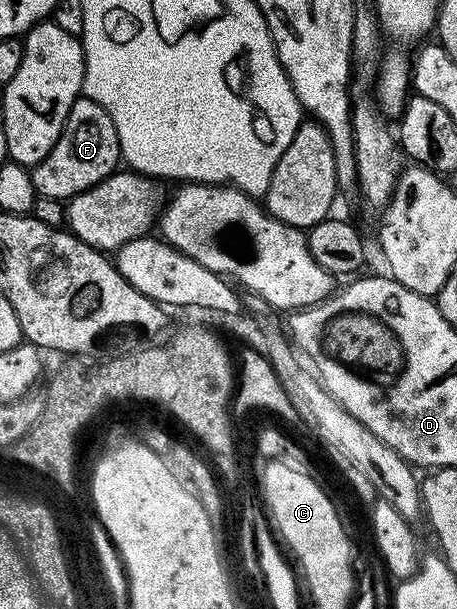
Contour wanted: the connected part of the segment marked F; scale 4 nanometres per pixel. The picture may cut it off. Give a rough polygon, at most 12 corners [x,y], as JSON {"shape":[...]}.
{"shape":[[79,97],[55,149],[31,174],[40,198],[68,201],[113,174],[107,109]]}

